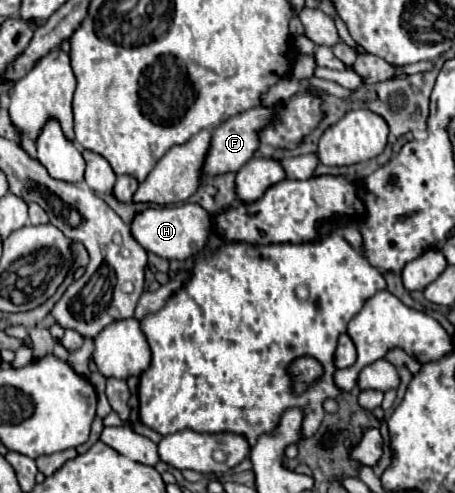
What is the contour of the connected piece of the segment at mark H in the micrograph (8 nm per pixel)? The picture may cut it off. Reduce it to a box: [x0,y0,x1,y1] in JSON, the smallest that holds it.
[131,204,211,260]

